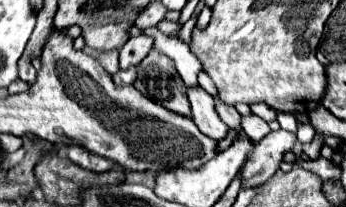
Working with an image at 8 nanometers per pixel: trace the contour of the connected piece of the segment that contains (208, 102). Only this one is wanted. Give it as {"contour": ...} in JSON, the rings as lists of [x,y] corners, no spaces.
{"contour":[[[199,84],[191,86],[187,96],[189,96],[189,102],[191,102],[191,112],[193,112],[191,118],[195,120],[197,128],[213,140],[225,138],[227,126],[223,124],[223,120],[219,118],[217,110],[215,110],[215,96],[205,92]]]}

